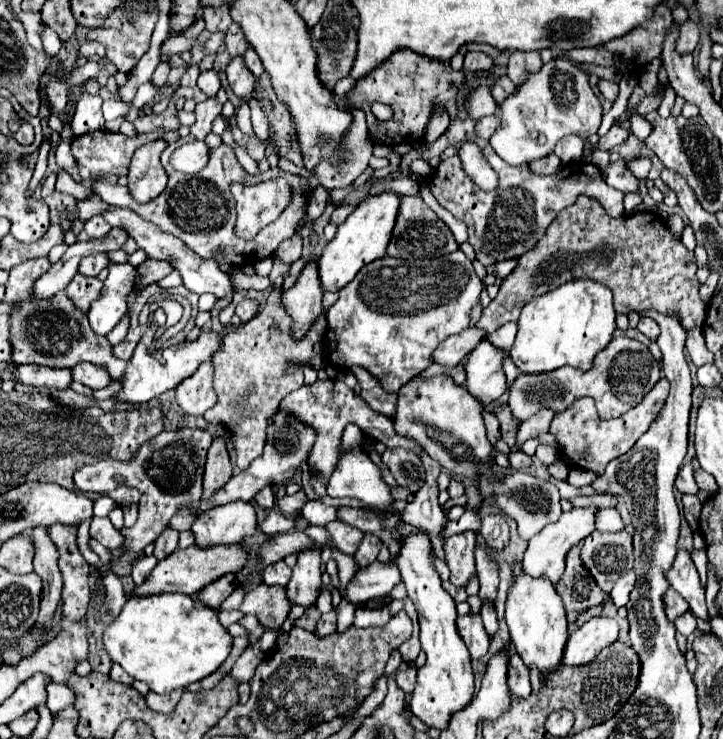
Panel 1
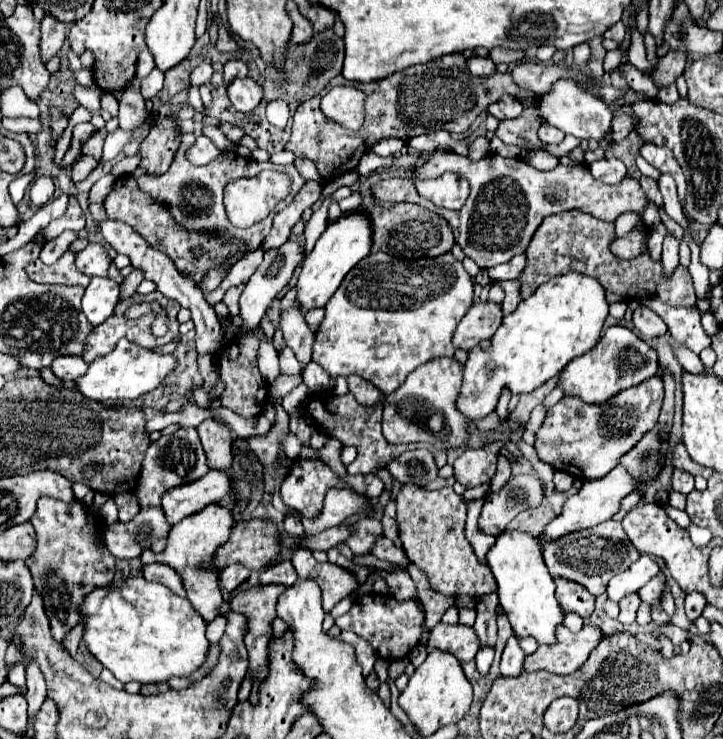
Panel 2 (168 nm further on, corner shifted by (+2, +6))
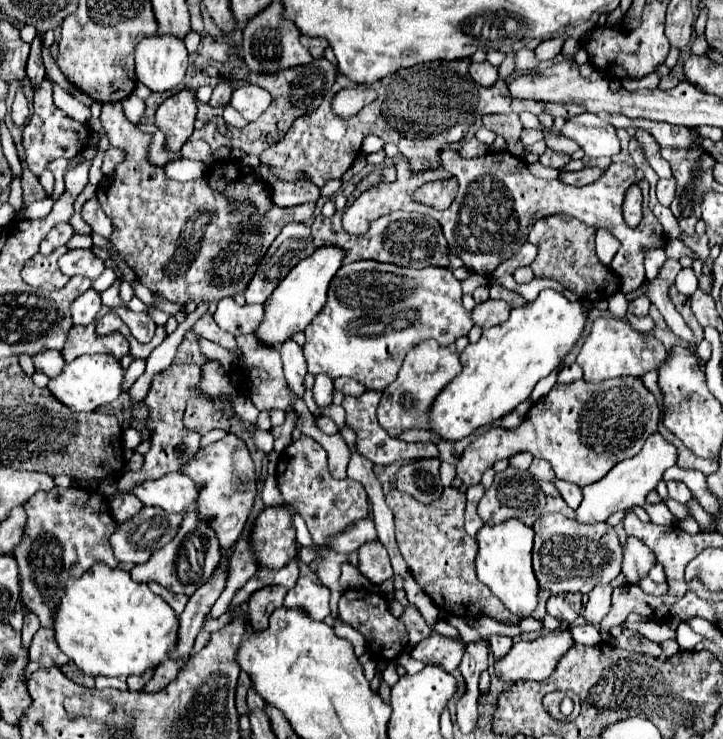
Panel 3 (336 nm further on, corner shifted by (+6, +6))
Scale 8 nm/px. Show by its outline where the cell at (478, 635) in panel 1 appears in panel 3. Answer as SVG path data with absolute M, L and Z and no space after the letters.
M432 634L430 638L422 640L410 652L410 656L414 660L420 660L420 662L432 664L432 666L440 666L446 672L452 672L458 668L462 654L464 654L464 642L462 640L448 640L448 638L442 638L438 634Z

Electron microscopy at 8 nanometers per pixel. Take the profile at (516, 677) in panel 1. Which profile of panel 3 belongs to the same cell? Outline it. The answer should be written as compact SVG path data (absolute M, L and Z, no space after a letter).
M490 636L488 642L490 642L490 650L492 650L492 654L494 654L496 660L502 654L506 654L506 650L510 650L510 644L514 644L512 638L508 638L508 636Z

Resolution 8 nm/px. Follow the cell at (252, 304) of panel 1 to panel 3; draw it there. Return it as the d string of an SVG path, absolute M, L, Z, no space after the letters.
M290 222L282 228L282 232L278 234L278 238L272 242L270 250L266 252L266 258L262 258L250 286L246 288L244 296L246 296L246 304L264 304L266 298L274 292L274 288L278 286L278 282L282 282L282 278L288 276L288 272L304 258L308 258L314 252L314 242L312 242L312 234L310 234L310 226L300 224L300 222Z

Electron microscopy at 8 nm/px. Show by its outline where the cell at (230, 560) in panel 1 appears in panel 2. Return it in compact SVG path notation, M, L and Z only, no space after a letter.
M244 520L244 522L236 522L230 530L230 538L228 542L224 542L210 566L214 566L216 570L222 570L224 566L230 566L230 564L242 564L250 570L260 570L264 564L270 564L272 560L276 560L280 552L280 544L278 544L278 528L272 524L272 522L266 522L266 520Z

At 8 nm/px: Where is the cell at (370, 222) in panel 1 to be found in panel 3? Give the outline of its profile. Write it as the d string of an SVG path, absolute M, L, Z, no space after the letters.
M324 246L322 250L316 250L310 258L298 262L298 266L290 270L290 274L278 284L278 288L264 302L264 318L254 332L256 340L262 346L274 348L290 340L296 332L304 332L312 318L318 314L318 310L322 310L322 306L326 304L328 284L340 266L342 250L334 250L334 246Z

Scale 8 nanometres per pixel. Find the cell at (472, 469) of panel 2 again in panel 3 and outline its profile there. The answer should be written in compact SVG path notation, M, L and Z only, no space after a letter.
M622 376L602 382L556 384L542 400L532 404L518 428L490 428L480 434L458 460L458 476L466 486L474 486L494 462L518 452L530 452L534 458L548 460L556 478L584 488L604 478L618 462L636 456L646 438L658 432L658 420L658 402L642 386L640 378Z

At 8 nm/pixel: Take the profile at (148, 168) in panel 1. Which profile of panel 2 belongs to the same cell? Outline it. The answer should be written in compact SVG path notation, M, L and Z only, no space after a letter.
M174 118L158 120L138 148L140 168L144 168L146 174L154 176L164 174L170 168L170 162L178 146L180 146L178 122Z

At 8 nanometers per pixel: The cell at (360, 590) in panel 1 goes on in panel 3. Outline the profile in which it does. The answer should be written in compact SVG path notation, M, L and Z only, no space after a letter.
M298 578L296 586L288 592L284 600L284 608L302 610L312 620L324 620L328 616L328 598L330 590L312 582L310 578Z

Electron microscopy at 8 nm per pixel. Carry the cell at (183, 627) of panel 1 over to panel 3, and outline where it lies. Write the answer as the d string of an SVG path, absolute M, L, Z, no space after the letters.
M94 564L80 578L66 582L66 594L60 598L54 610L54 638L58 648L86 674L92 676L140 676L146 668L154 668L158 662L168 658L168 650L176 642L178 616L174 610L156 594L150 592L148 584L136 584L130 574L120 568L106 564Z

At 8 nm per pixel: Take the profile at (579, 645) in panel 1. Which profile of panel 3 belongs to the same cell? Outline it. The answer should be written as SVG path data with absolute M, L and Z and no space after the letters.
M568 630L550 632L534 642L516 642L508 654L494 662L494 672L504 682L546 680L562 654L574 644Z

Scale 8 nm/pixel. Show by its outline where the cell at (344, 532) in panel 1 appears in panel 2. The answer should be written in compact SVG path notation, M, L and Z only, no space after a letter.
M362 516L358 518L352 526L350 526L350 538L346 540L346 544L350 546L350 550L354 554L368 554L370 546L374 544L374 540L378 536L382 536L382 524L380 520L374 520L370 516Z

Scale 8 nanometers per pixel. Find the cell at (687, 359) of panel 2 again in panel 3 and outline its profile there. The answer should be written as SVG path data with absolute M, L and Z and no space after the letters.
M628 310L628 312L626 312L626 320L628 320L638 332L652 332L652 330L654 330L654 320L652 320L650 316L640 318L640 316L630 314L630 310Z

